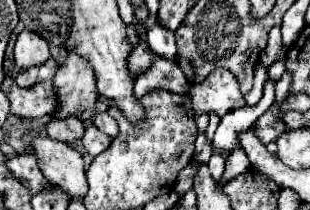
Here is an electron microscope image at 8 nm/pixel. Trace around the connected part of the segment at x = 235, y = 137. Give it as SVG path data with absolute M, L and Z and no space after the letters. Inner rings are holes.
M268 79L266 93L262 95L262 99L256 107L236 109L236 111L226 113L220 119L220 125L218 125L214 139L212 139L212 153L214 155L220 155L220 153L232 151L232 149L240 149L240 133L246 133L248 129L252 129L256 119L274 103L274 87L276 87L276 83L272 79Z

